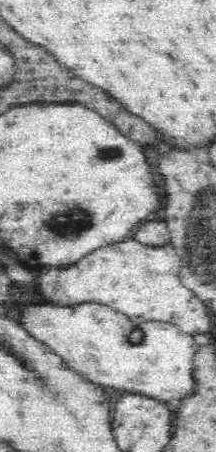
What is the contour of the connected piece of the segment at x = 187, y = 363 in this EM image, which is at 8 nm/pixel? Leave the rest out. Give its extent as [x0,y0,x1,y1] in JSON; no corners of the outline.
[18,302,199,403]

